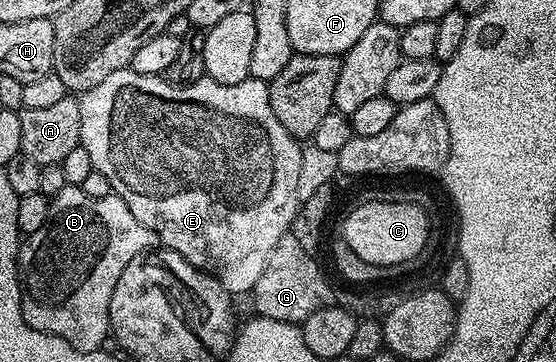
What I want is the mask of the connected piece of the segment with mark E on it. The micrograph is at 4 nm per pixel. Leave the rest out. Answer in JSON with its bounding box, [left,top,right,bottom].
[79,68,303,296]

